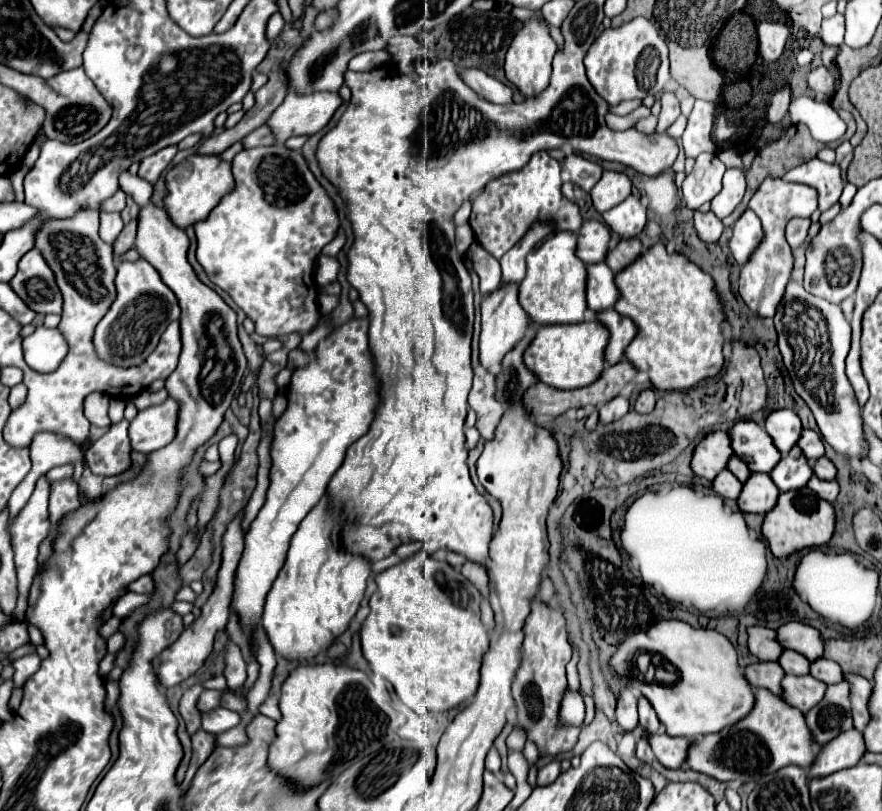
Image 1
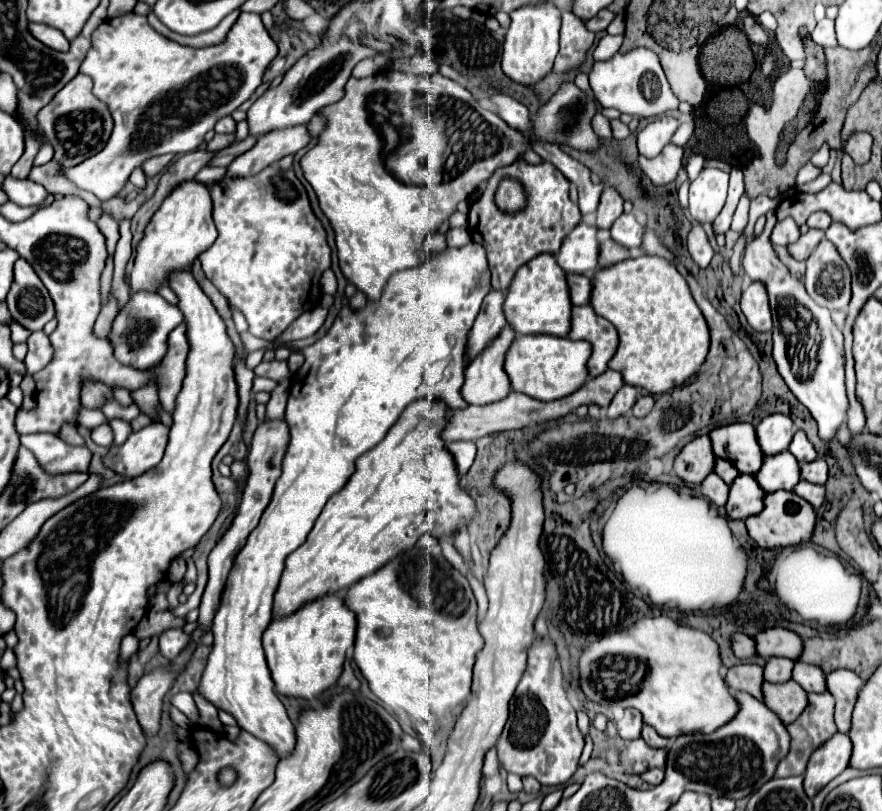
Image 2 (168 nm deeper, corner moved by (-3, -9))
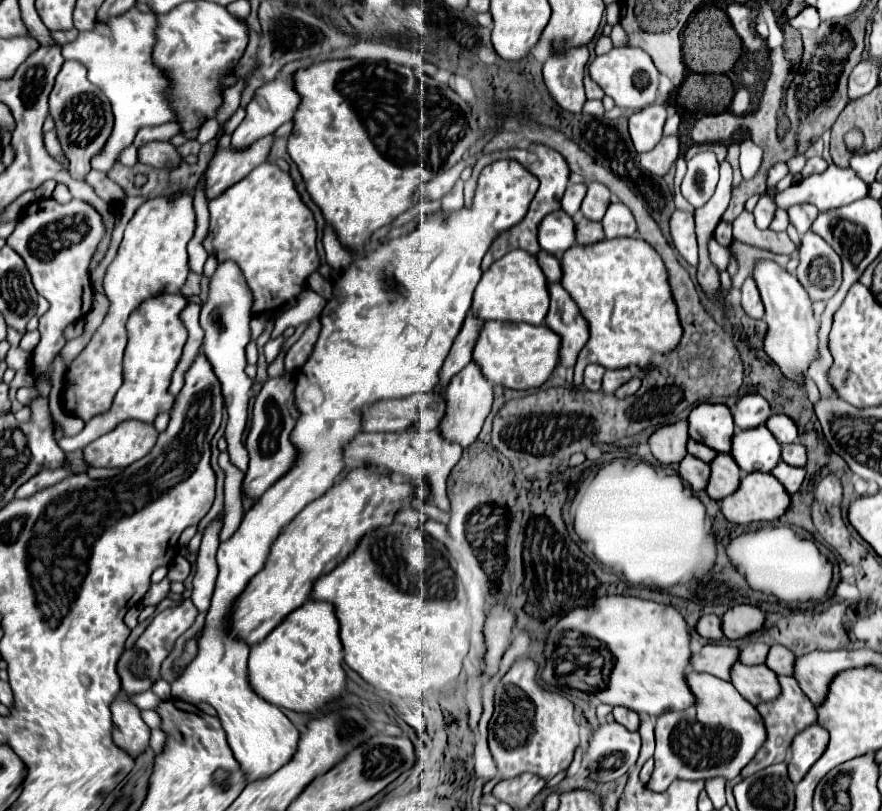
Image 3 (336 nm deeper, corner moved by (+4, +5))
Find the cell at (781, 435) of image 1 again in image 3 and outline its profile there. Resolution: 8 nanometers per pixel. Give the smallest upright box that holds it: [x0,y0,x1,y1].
[733,394,771,430]

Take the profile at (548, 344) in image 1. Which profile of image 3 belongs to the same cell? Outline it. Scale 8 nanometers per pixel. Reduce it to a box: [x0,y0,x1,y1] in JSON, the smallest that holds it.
[473,322,561,390]

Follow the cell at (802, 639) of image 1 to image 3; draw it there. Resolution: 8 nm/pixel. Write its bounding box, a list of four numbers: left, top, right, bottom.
[721,604,765,640]

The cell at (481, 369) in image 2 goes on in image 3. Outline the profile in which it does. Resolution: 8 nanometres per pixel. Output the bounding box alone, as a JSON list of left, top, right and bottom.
[439,362,493,448]

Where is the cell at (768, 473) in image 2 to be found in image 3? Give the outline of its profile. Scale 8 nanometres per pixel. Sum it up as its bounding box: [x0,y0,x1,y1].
[729,426,781,474]

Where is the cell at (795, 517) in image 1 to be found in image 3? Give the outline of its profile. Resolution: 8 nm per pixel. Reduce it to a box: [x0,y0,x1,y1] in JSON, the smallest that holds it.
[717,472,789,524]

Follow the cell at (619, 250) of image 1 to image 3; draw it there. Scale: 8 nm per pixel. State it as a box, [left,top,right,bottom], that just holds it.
[573,214,603,244]

